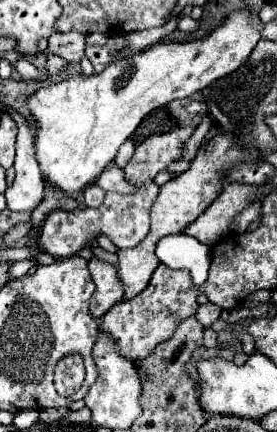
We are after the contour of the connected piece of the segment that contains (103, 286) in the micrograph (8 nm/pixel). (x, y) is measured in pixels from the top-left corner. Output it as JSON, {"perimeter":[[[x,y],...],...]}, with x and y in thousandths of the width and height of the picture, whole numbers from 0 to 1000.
{"perimeter":[[[329,600],[321,604],[321,632],[350,660],[336,688],[329,688],[329,725],[336,734],[379,729],[415,701],[444,692],[444,664],[422,641],[422,623],[401,609]]]}

